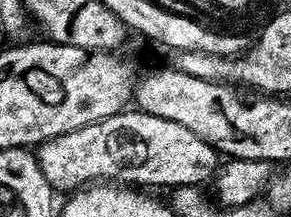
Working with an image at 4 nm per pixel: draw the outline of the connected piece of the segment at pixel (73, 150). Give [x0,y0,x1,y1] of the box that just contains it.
[35,112,218,191]

